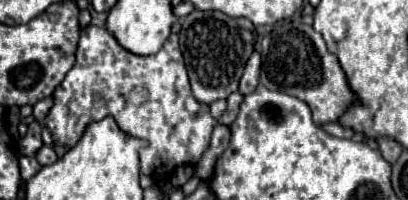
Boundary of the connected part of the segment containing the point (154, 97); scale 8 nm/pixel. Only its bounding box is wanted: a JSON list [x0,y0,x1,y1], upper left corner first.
[45,24,217,180]

